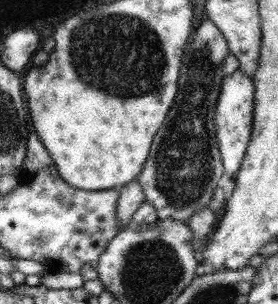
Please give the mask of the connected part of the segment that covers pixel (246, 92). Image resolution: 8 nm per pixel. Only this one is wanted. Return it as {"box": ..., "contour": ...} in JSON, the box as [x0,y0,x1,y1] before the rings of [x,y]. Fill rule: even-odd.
{"box":[215,70,253,176],"contour":[[[235,70],[233,74],[222,77],[221,88],[217,102],[215,102],[215,139],[223,168],[229,176],[237,174],[241,161],[244,159],[245,149],[251,136],[251,120],[253,118],[253,81],[249,75]]]}

